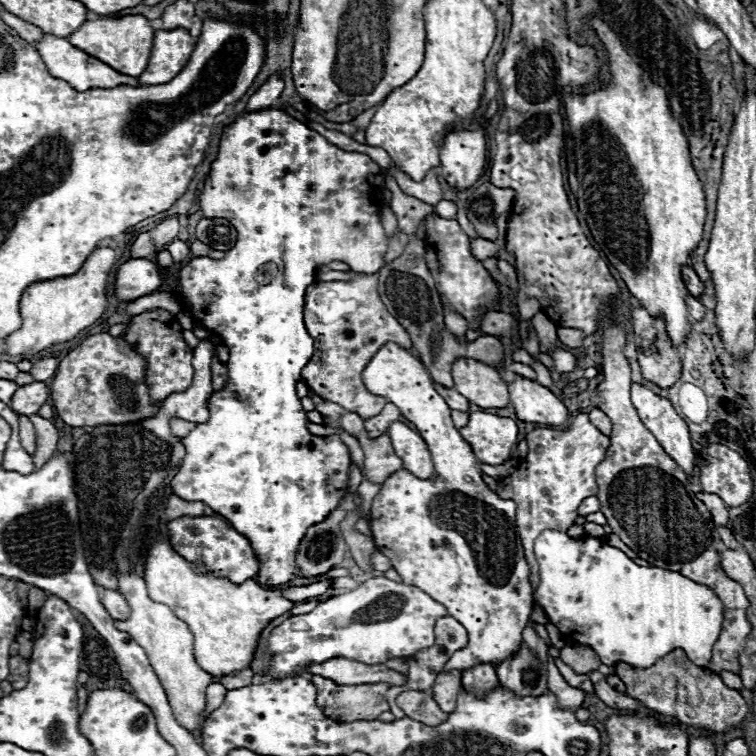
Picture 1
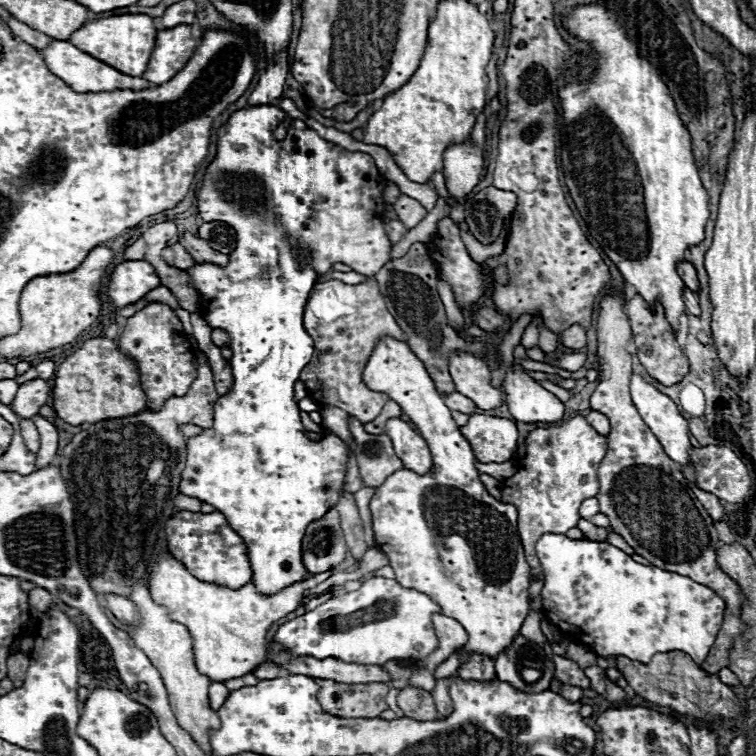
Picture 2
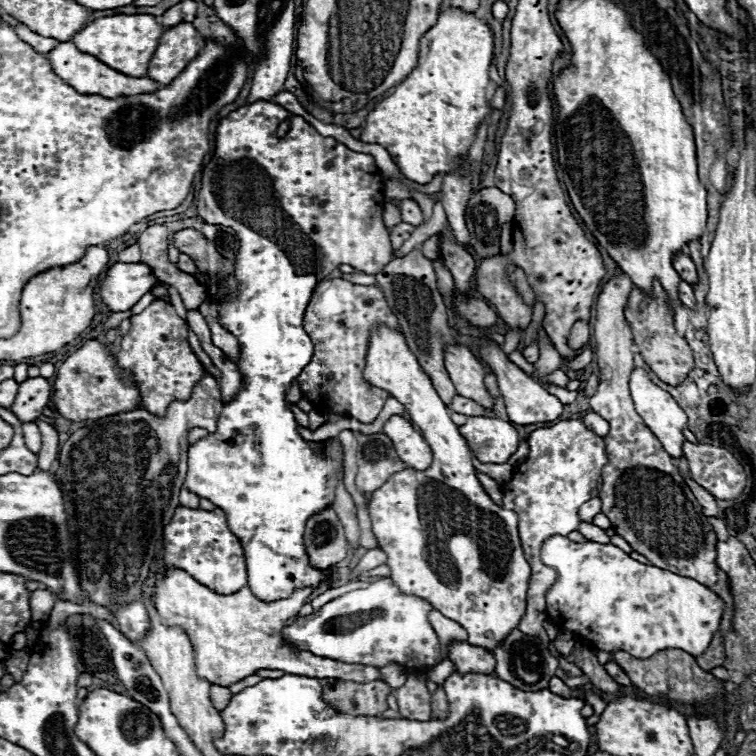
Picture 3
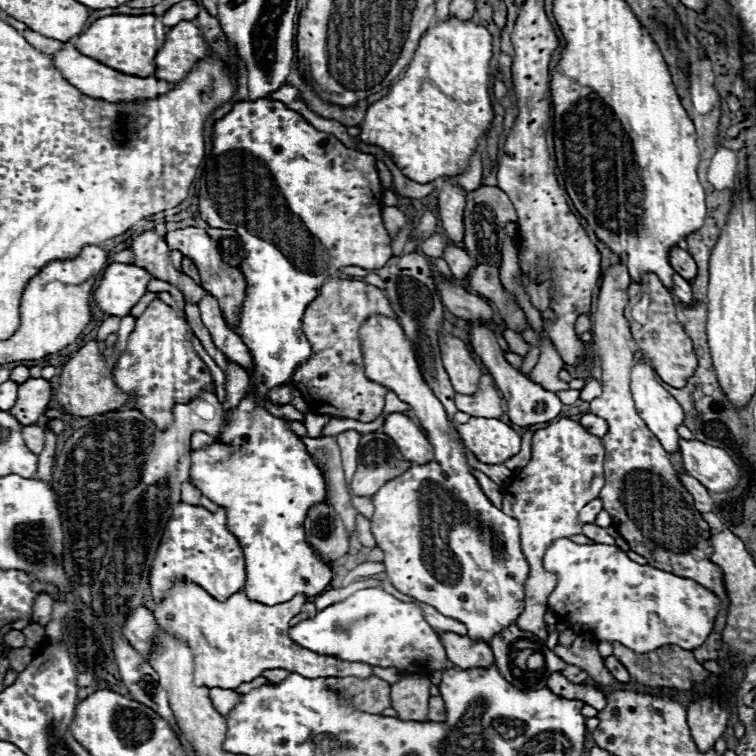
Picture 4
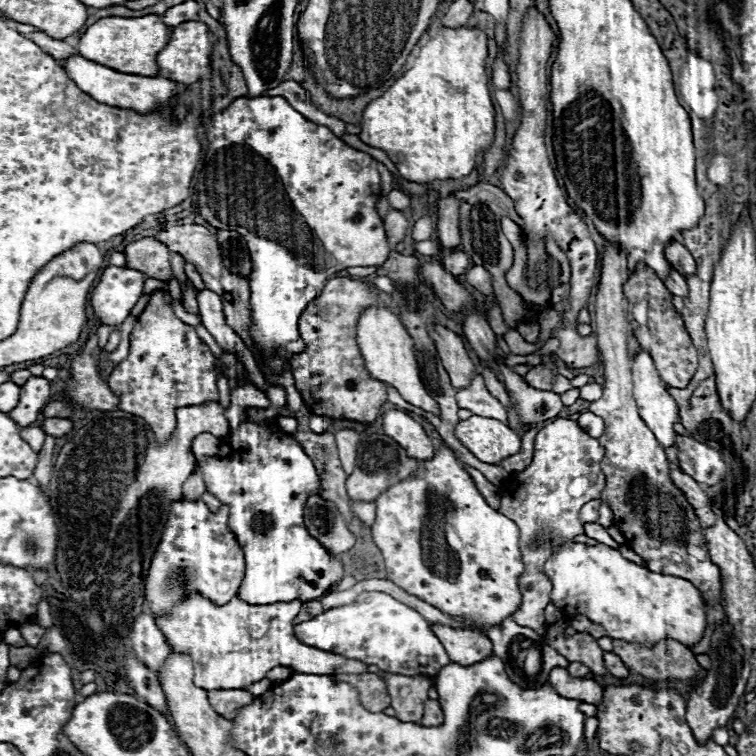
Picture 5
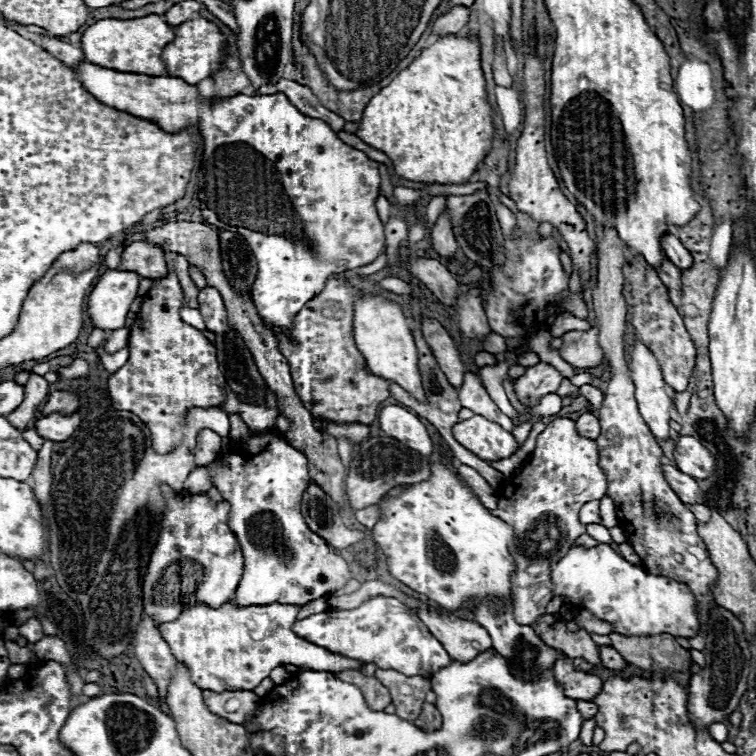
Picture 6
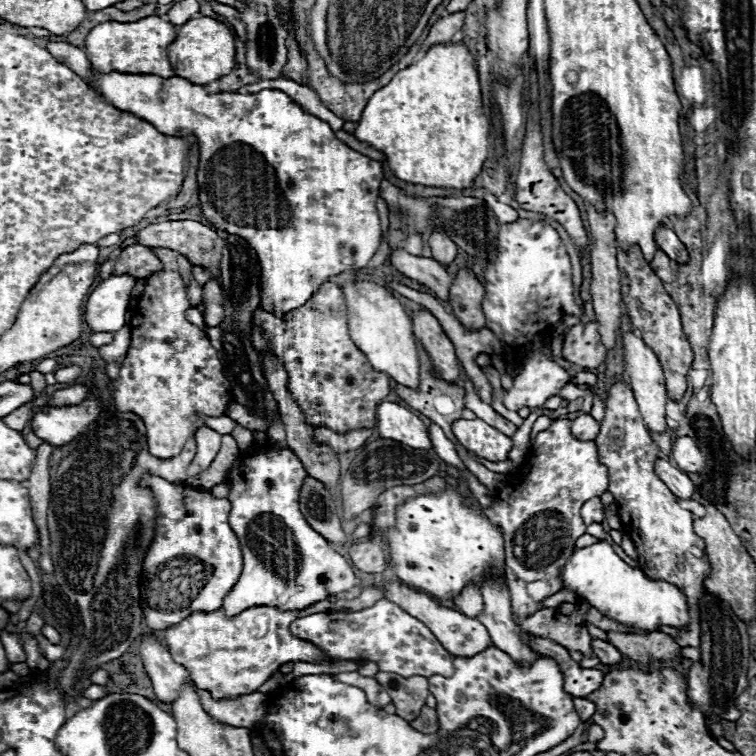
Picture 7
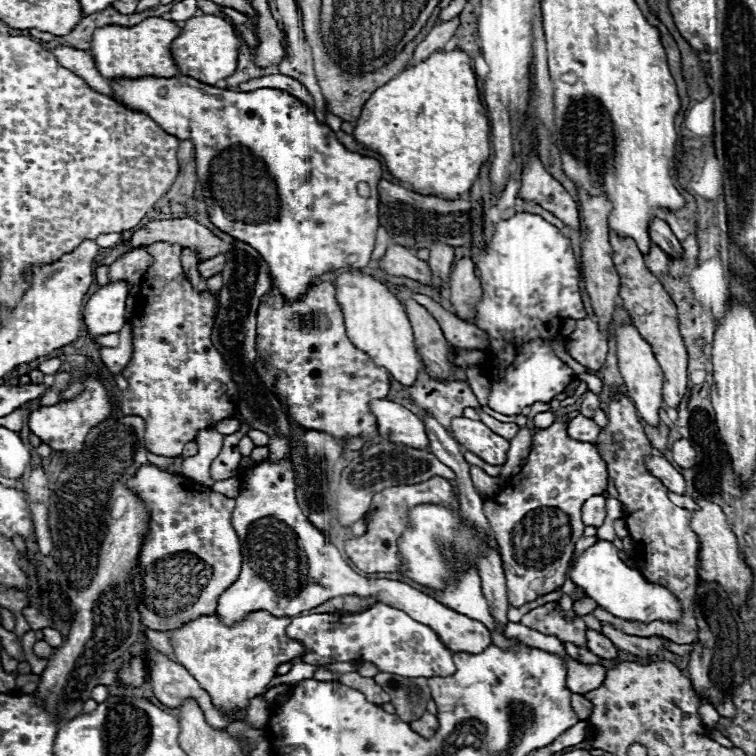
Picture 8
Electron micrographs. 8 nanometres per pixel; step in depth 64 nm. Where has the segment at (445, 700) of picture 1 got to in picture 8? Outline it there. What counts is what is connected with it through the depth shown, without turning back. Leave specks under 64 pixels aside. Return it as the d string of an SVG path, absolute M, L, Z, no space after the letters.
M426 712L420 720L410 722L410 728L414 732L418 732L422 738L432 738L434 732L436 732L436 728L438 728L438 720L436 720L436 716L432 716L432 714Z

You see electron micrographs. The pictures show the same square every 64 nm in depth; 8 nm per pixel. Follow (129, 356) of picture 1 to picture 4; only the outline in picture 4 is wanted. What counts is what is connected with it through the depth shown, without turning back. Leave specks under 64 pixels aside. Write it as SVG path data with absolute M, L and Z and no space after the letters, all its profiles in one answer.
M90 340L66 362L66 366L60 374L60 386L56 392L56 400L62 406L62 410L68 414L92 416L92 414L120 410L126 404L128 396L124 392L120 392L120 388L114 384L110 368L106 366L106 362L98 350L98 342Z

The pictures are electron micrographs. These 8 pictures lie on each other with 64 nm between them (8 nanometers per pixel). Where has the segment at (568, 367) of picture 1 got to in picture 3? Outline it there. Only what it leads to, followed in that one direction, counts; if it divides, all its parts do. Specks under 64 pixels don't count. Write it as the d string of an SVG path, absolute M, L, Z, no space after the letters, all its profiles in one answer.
M582 350L578 356L574 356L572 360L568 360L566 364L570 366L570 368L574 368L574 370L580 370L580 368L584 368L586 364L590 364L590 360L592 360L592 350Z

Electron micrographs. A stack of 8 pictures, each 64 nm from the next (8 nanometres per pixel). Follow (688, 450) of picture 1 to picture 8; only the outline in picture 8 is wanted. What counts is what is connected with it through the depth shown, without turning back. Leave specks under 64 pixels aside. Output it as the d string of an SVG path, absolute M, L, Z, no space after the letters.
M632 322L628 324L618 324L616 330L616 356L618 356L618 368L620 374L624 378L624 384L628 388L628 396L634 400L634 406L638 410L638 414L650 424L650 426L658 426L660 418L658 418L658 410L662 408L662 370L660 364L656 362L650 344L640 336L640 332L636 330L636 326Z

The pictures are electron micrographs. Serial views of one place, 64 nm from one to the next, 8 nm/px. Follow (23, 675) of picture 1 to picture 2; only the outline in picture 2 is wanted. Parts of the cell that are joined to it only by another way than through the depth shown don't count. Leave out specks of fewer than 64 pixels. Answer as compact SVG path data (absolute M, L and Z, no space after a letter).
M16 652L8 658L8 678L14 682L14 686L18 688L24 682L28 670L28 656L22 652Z

